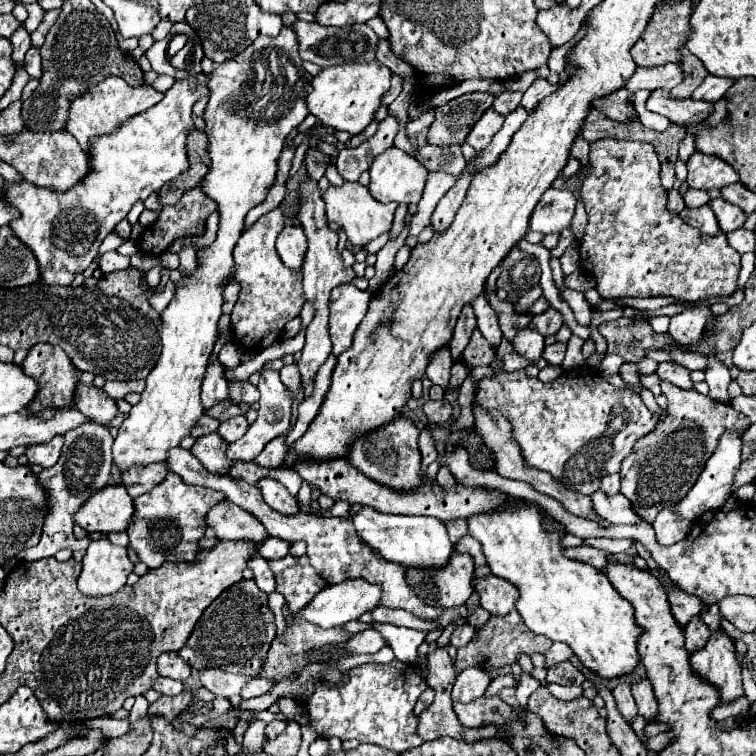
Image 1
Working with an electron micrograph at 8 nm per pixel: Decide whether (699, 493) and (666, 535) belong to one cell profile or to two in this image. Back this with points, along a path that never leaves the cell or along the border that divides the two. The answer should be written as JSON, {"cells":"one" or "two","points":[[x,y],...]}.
{"cells":"two","points":[[678,503],[678,514],[680,514],[680,516],[682,516],[682,518],[685,518],[686,520],[693,521]]}

